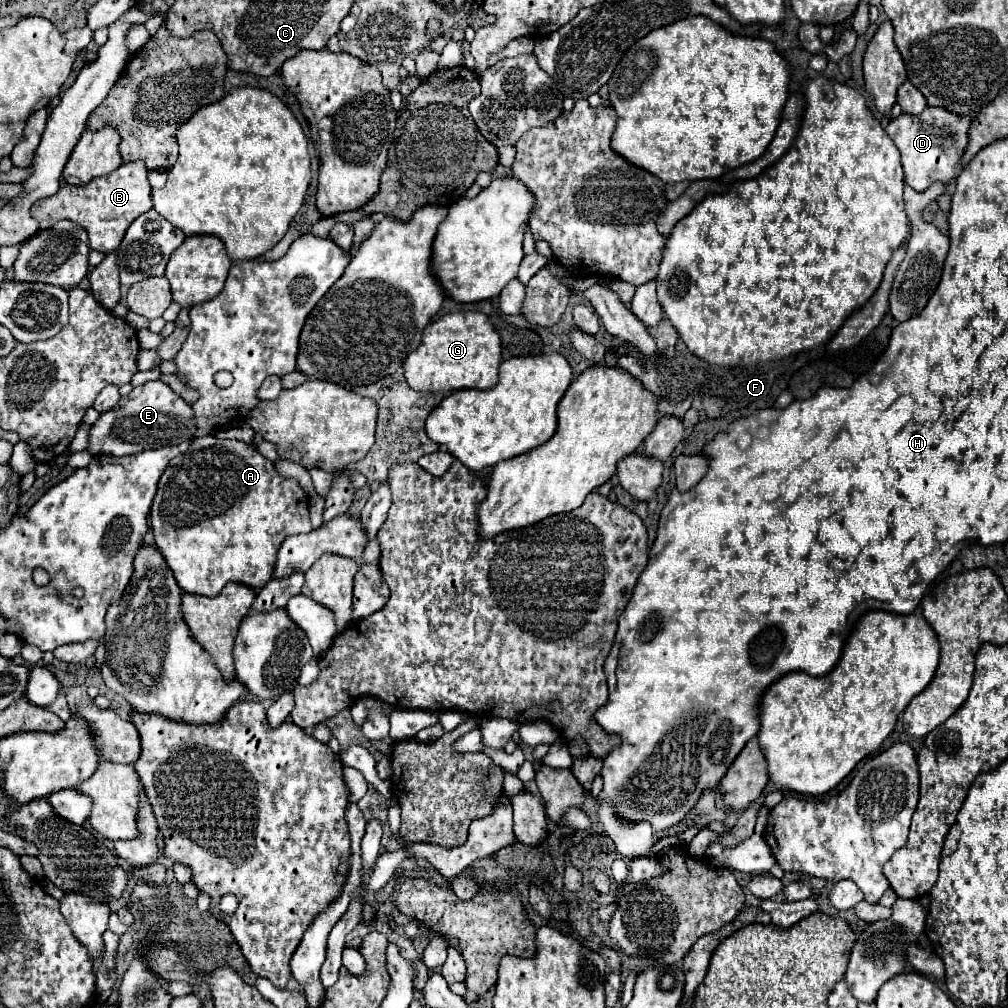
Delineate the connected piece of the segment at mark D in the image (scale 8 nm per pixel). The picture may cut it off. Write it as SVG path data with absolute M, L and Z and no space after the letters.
M927 106L921 116L901 114L901 116L889 120L885 130L901 152L905 182L913 190L923 192L933 182L949 184L955 178L955 168L957 168L961 154L969 140L969 136L967 136L969 124L971 124L971 116L955 116L955 114L947 112L945 108L931 108L931 106Z

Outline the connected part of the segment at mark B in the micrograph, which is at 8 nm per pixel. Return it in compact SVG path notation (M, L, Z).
M137 160L137 162L121 164L115 172L91 180L91 184L83 188L61 184L61 190L55 196L37 200L37 204L33 204L31 210L33 210L33 218L41 224L43 230L59 220L75 222L77 226L87 230L89 246L93 250L107 254L119 248L129 224L151 208L153 202L151 202L151 186L147 180L147 168L145 162Z

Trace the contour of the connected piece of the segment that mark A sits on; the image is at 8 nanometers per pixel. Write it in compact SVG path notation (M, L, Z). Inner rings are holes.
M213 434L209 436L203 436L203 438L197 438L189 450L185 454L179 454L175 456L171 462L169 462L169 468L165 470L165 474L161 476L159 484L157 484L157 494L153 498L153 504L151 504L151 512L149 512L149 520L151 520L151 528L155 532L155 544L157 548L163 552L169 568L173 570L175 574L175 580L177 584L183 588L183 592L189 592L189 594L201 594L201 596L217 596L223 586L227 582L241 582L249 588L255 588L255 590L261 590L273 576L273 570L275 570L275 560L277 560L277 552L279 552L279 546L283 544L283 540L287 536L293 536L293 534L305 534L305 532L311 532L313 526L309 522L309 498L307 494L303 492L303 488L299 486L299 482L295 478L285 478L281 476L277 470L275 470L275 464L271 460L267 460L263 454L259 454L253 446L249 446L247 442L241 442L241 440L221 440L221 438L215 438Z

